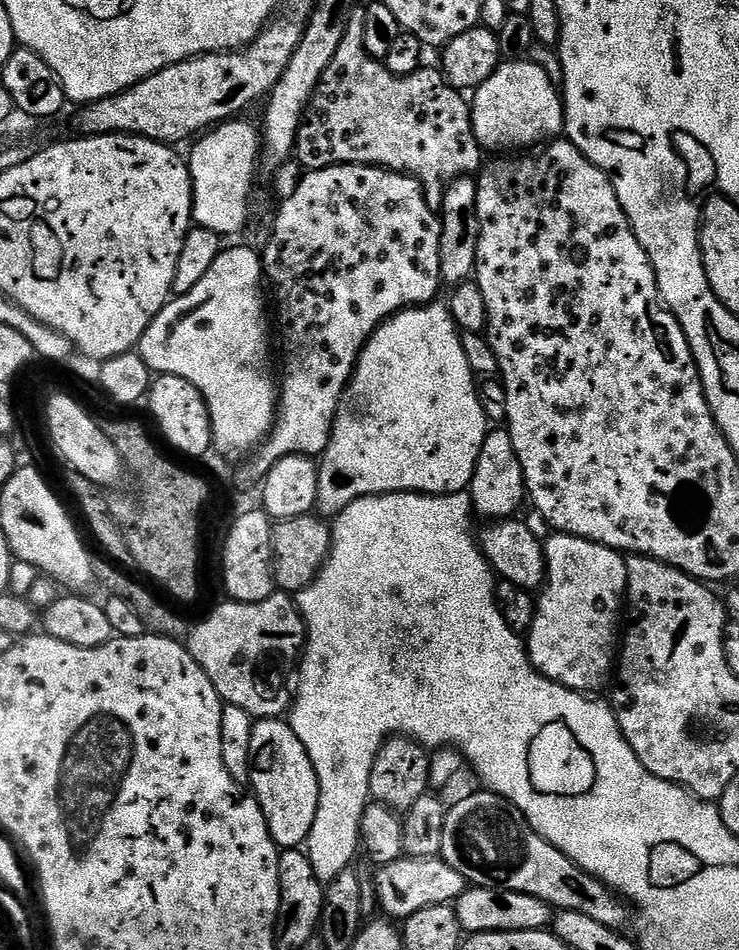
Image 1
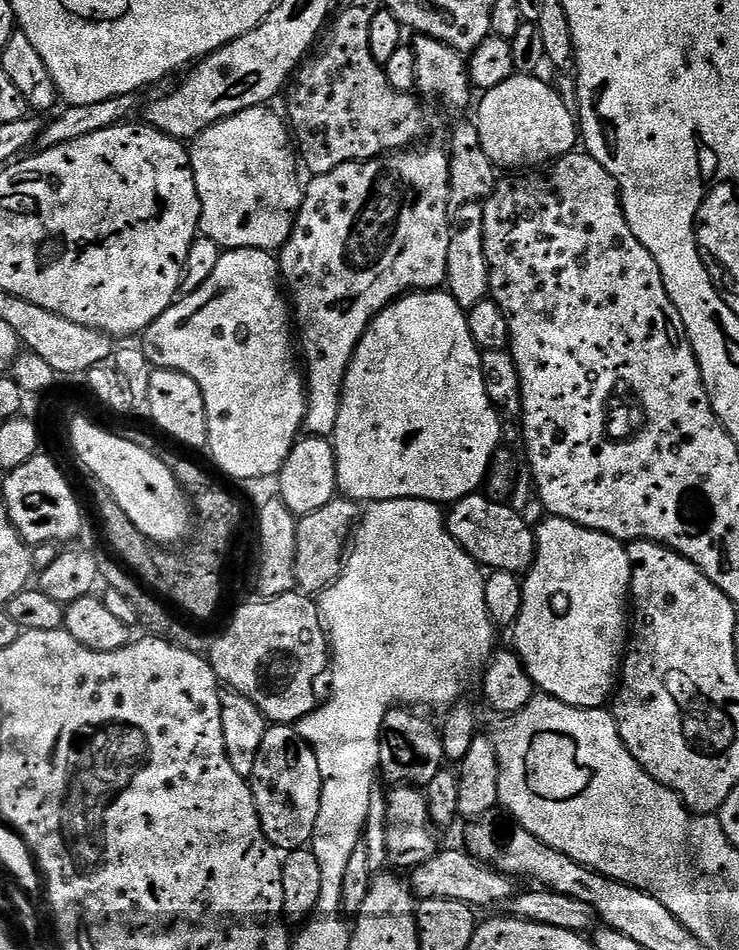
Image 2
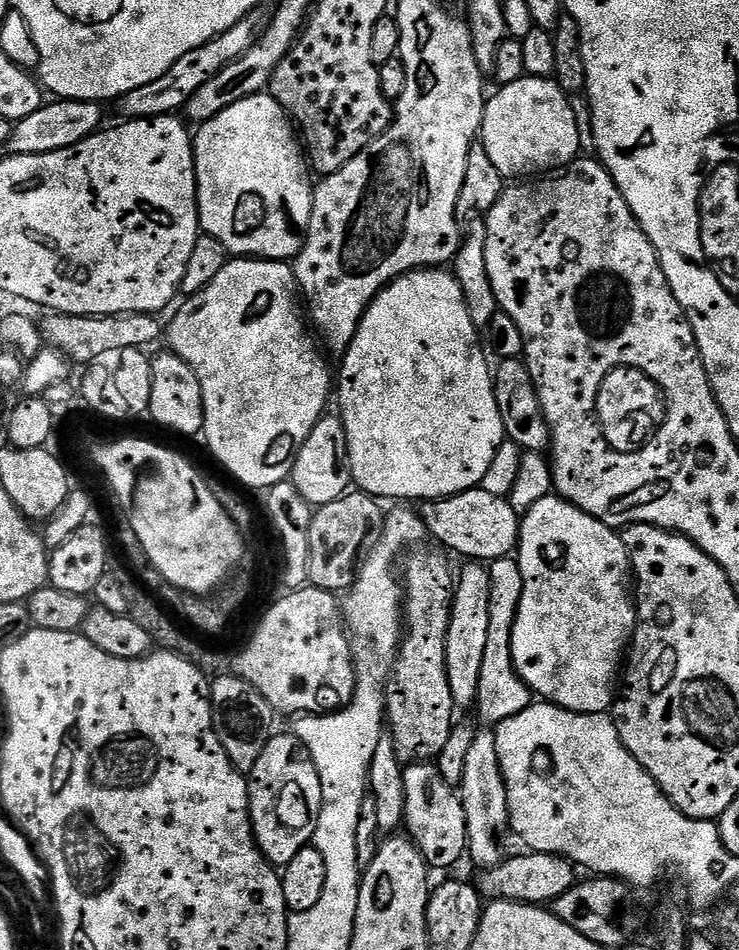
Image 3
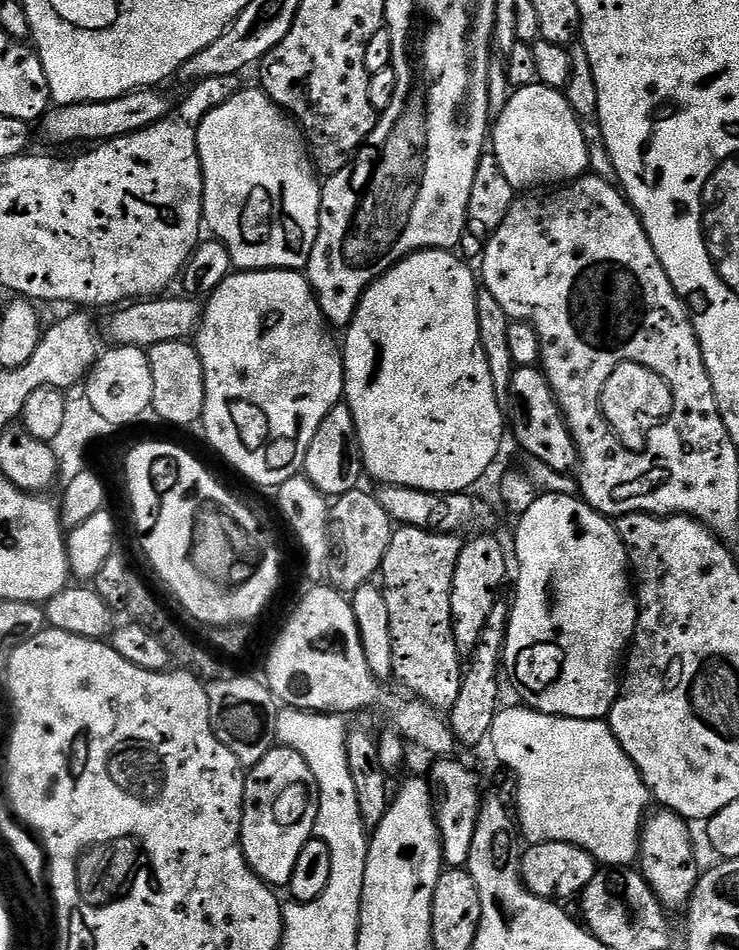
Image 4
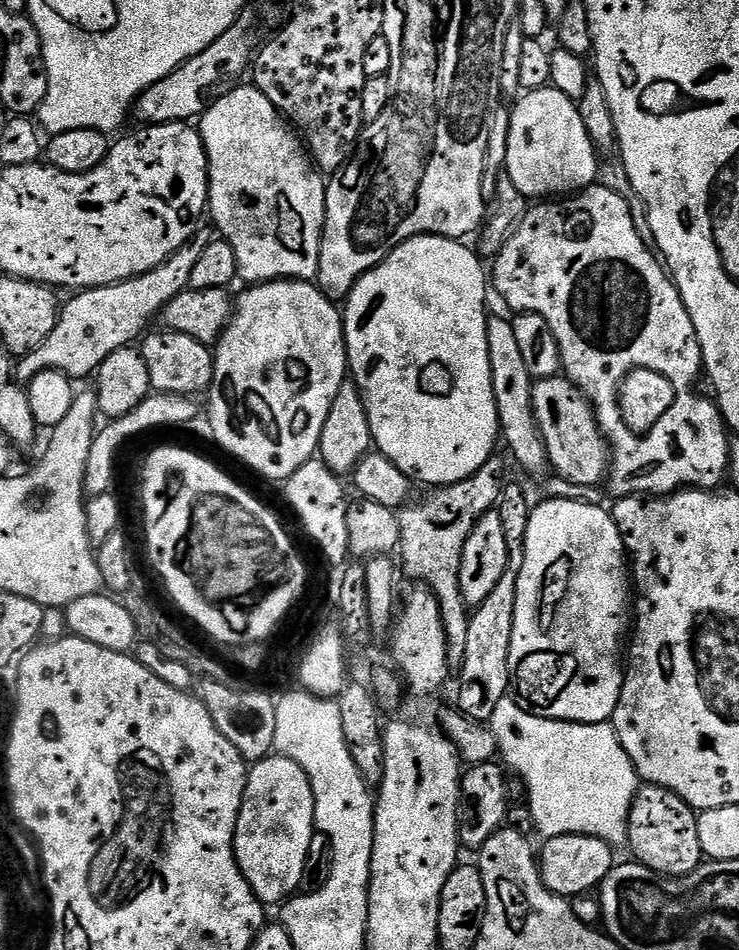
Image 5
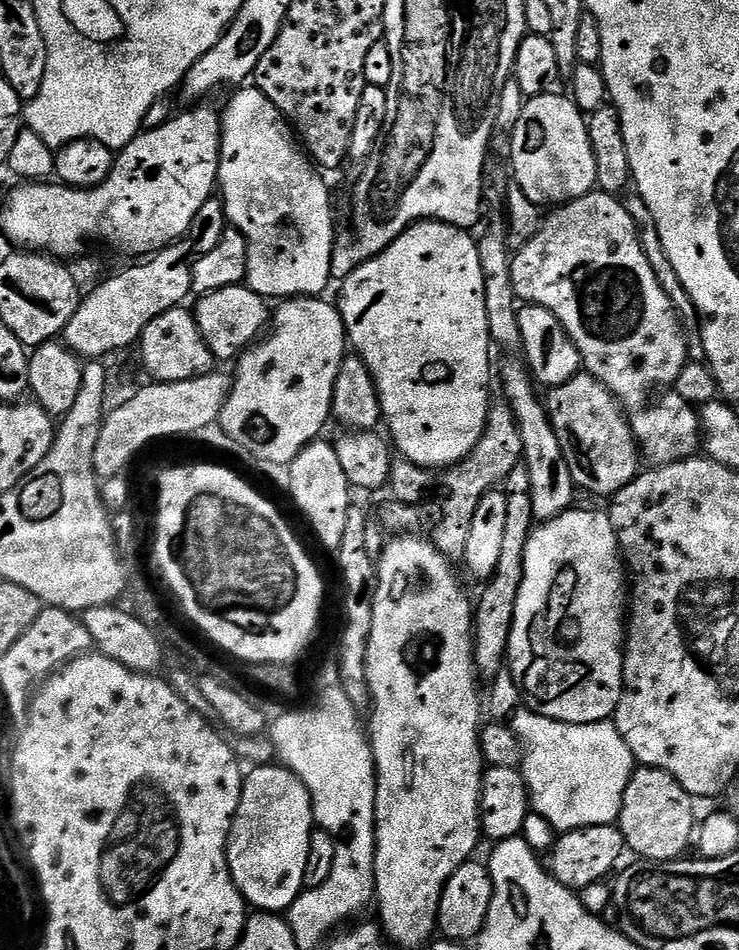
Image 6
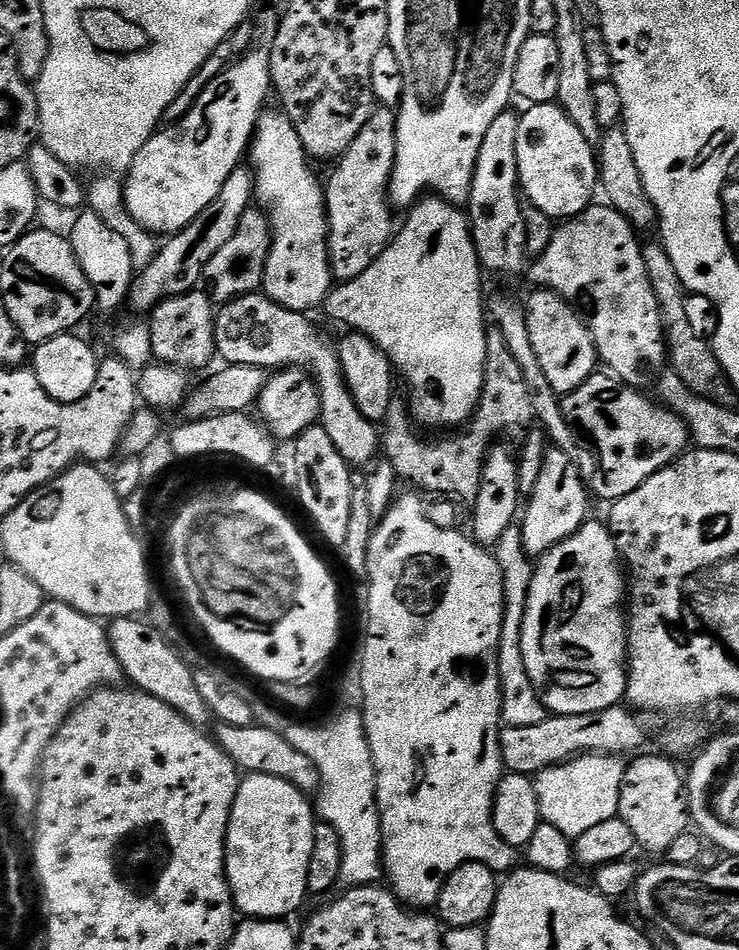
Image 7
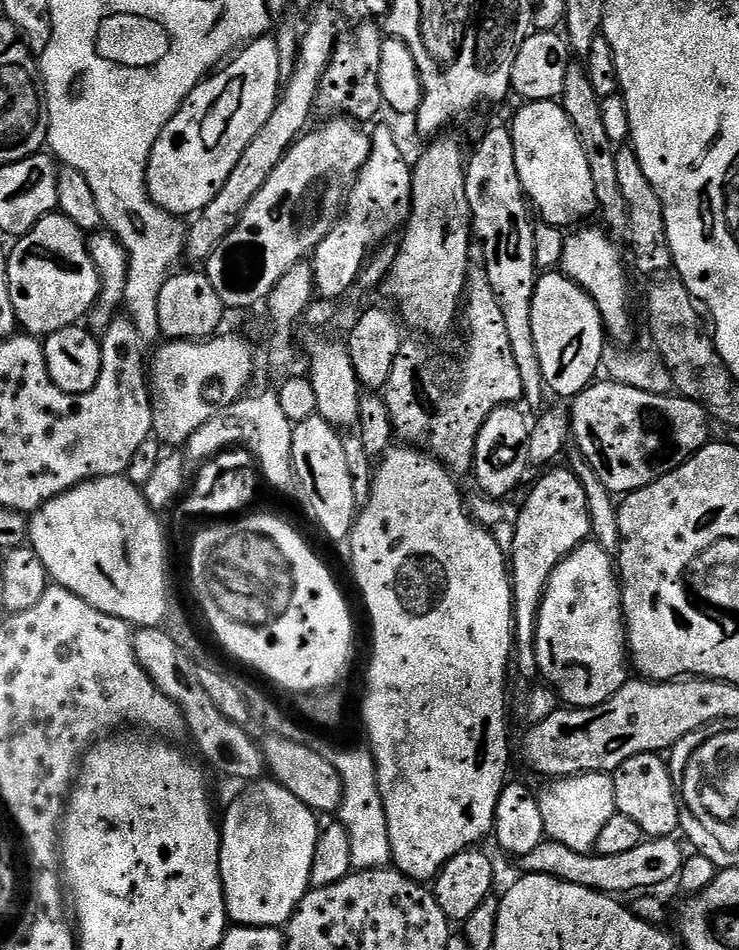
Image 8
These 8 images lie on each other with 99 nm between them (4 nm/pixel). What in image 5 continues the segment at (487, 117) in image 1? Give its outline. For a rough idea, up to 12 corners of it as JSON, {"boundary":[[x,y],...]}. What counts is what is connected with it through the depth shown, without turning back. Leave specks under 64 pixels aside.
{"boundary":[[549,86],[510,108],[504,166],[525,198],[597,183],[577,101]]}

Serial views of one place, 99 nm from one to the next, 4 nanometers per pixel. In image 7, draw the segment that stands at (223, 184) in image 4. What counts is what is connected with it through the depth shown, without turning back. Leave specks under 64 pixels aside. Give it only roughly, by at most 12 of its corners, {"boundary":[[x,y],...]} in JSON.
{"boundary":[[283,111],[250,143],[272,249],[262,292],[319,309],[334,287],[322,180]]}

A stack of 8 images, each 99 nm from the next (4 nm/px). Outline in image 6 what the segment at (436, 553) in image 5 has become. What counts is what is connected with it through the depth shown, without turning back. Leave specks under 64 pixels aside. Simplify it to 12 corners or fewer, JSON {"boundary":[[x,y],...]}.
{"boundary":[[493,403],[462,463],[429,470],[393,463],[401,504],[440,504],[430,539],[464,558],[474,510],[521,467],[512,408]]}

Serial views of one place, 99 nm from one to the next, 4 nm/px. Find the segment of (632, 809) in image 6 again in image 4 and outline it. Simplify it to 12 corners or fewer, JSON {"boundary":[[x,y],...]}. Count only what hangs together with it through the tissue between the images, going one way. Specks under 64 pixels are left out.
{"boundary":[[656,810],[640,829],[638,871],[665,909],[700,881],[689,821]]}

